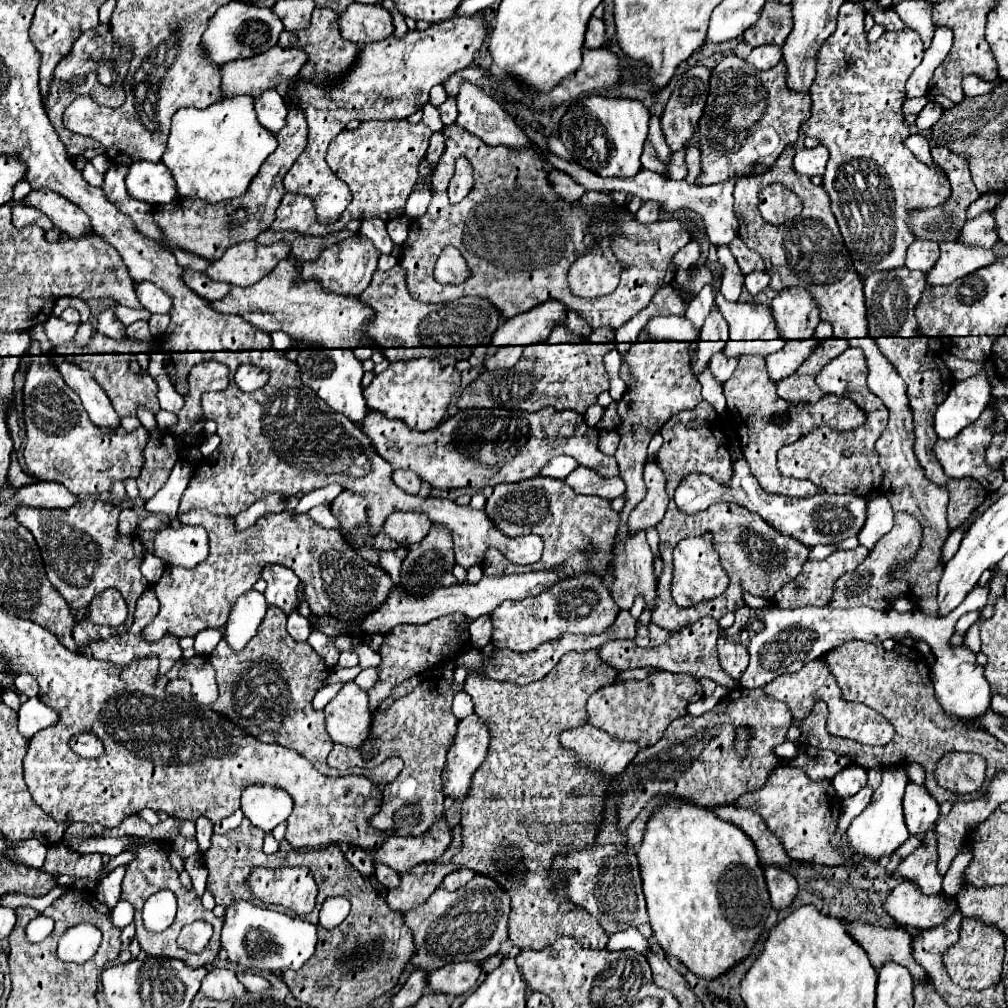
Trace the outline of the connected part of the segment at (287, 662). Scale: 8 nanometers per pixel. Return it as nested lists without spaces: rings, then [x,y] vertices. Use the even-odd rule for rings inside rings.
[[[270,607],[260,623],[260,631],[244,651],[232,651],[222,637],[210,655],[210,663],[220,687],[218,701],[210,705],[212,711],[226,715],[262,743],[278,743],[298,751],[324,775],[352,775],[352,771],[338,771],[326,763],[334,743],[324,729],[324,713],[312,709],[312,697],[322,687],[330,669],[306,641],[296,643],[288,635],[284,611]]]

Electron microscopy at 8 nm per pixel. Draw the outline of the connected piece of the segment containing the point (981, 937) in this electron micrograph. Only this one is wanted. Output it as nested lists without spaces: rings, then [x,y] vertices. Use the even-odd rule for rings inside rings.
[[[962,917],[960,925],[960,941],[944,953],[944,967],[952,979],[952,983],[964,989],[986,989],[1000,981],[1004,959],[1004,933],[996,927],[986,927],[984,923]]]

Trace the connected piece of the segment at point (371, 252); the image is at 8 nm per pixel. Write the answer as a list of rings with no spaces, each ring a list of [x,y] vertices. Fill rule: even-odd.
[[[356,233],[332,247],[324,249],[316,261],[308,261],[308,263],[296,261],[296,265],[302,269],[302,279],[320,279],[320,283],[326,291],[342,293],[342,295],[360,295],[368,287],[372,273],[376,271],[378,257],[380,257],[380,253],[368,237],[364,237],[362,233]]]

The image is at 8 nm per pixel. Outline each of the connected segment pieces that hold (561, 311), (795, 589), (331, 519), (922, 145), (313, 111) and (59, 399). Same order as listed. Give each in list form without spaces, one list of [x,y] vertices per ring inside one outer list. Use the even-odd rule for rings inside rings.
[[[546,301],[542,305],[536,305],[534,309],[520,313],[512,319],[506,319],[500,329],[494,333],[492,345],[488,345],[488,355],[494,355],[498,347],[508,347],[508,345],[536,345],[548,339],[550,331],[556,325],[564,325],[568,331],[588,337],[592,331],[590,325],[574,311],[566,309],[558,301]],[[498,345],[498,347],[494,347]]]
[[[858,545],[856,549],[850,549],[850,551],[836,551],[832,553],[830,557],[822,559],[822,561],[806,561],[800,575],[786,583],[776,595],[774,595],[774,603],[776,607],[780,609],[798,609],[798,607],[806,607],[806,605],[812,605],[812,607],[824,607],[828,605],[830,597],[832,597],[832,589],[834,589],[834,581],[842,575],[842,573],[848,573],[848,571],[854,571],[862,561],[864,557],[868,555],[868,549],[864,545]]]
[[[318,505],[318,507],[312,507],[308,511],[308,517],[314,521],[314,523],[320,523],[320,525],[326,525],[330,523],[330,529],[336,529],[336,531],[342,531],[338,519],[332,515],[330,511],[330,505]]]
[[[913,134],[904,141],[904,144],[918,157],[919,160],[946,176],[944,170],[932,159],[929,139],[927,137],[922,134]]]
[[[480,13],[472,17],[452,17],[448,21],[434,23],[426,31],[410,31],[404,39],[396,39],[392,35],[364,45],[356,67],[348,71],[340,87],[334,87],[328,93],[324,89],[320,91],[320,87],[312,87],[312,83],[300,83],[300,87],[294,89],[294,97],[308,121],[308,145],[284,177],[286,191],[308,195],[314,201],[314,211],[320,223],[336,223],[348,207],[348,201],[352,201],[352,193],[344,181],[330,171],[324,159],[334,135],[346,129],[346,123],[352,119],[392,121],[410,117],[428,103],[428,93],[436,83],[444,83],[452,73],[468,67],[478,57],[484,37],[486,31]]]
[[[50,355],[30,357],[30,367],[26,373],[22,393],[24,393],[24,427],[26,427],[24,463],[30,471],[30,475],[34,475],[40,481],[58,481],[58,483],[66,485],[66,489],[78,497],[106,493],[114,481],[118,481],[118,479],[124,481],[128,477],[136,479],[136,475],[140,475],[140,467],[144,465],[144,459],[140,459],[140,457],[144,451],[144,443],[148,443],[146,429],[140,427],[140,429],[128,433],[124,429],[106,431],[106,429],[96,427],[88,419],[78,395],[64,383],[64,379]]]

